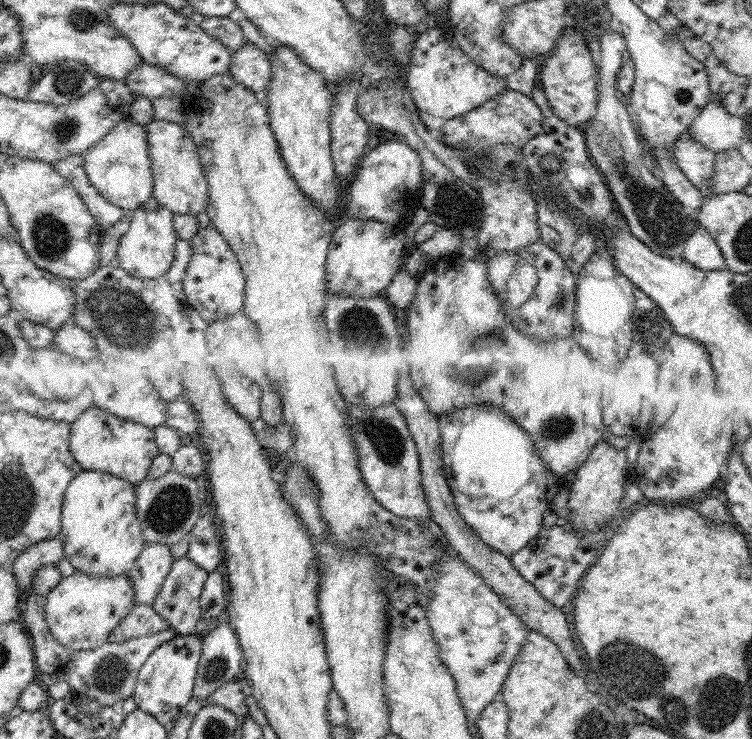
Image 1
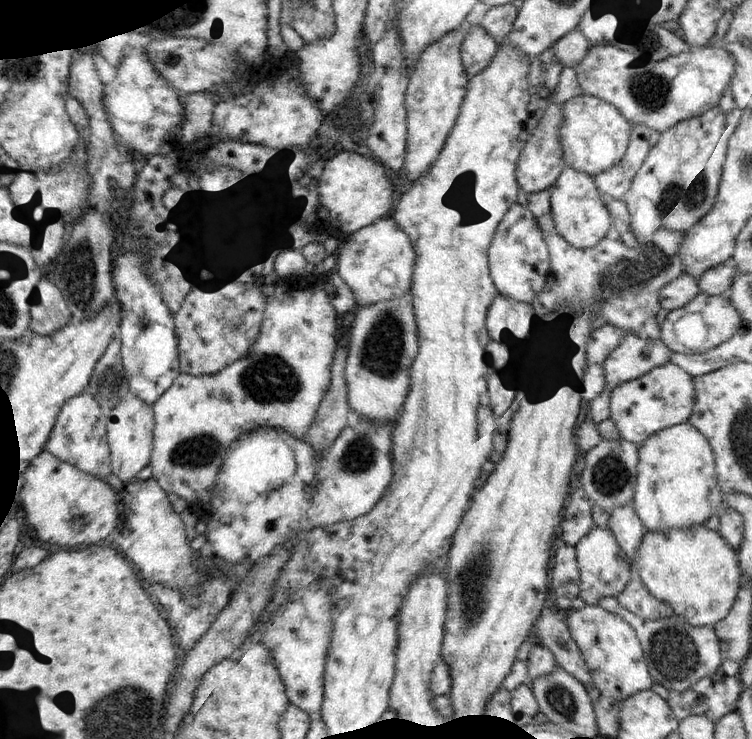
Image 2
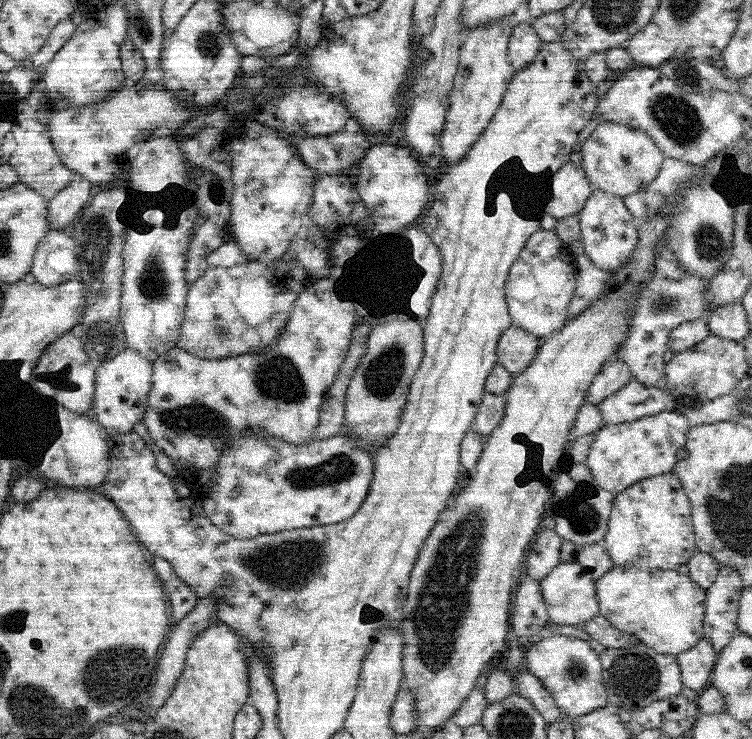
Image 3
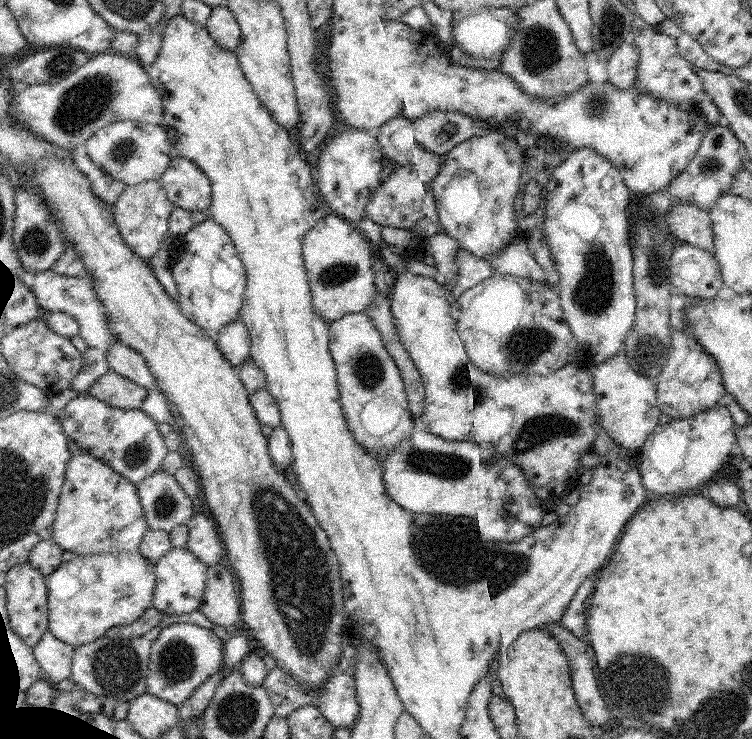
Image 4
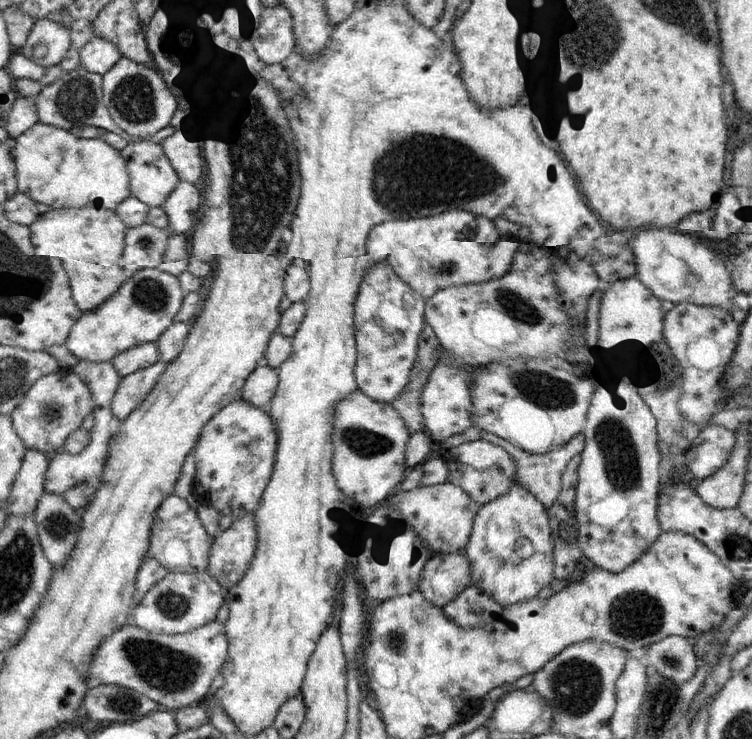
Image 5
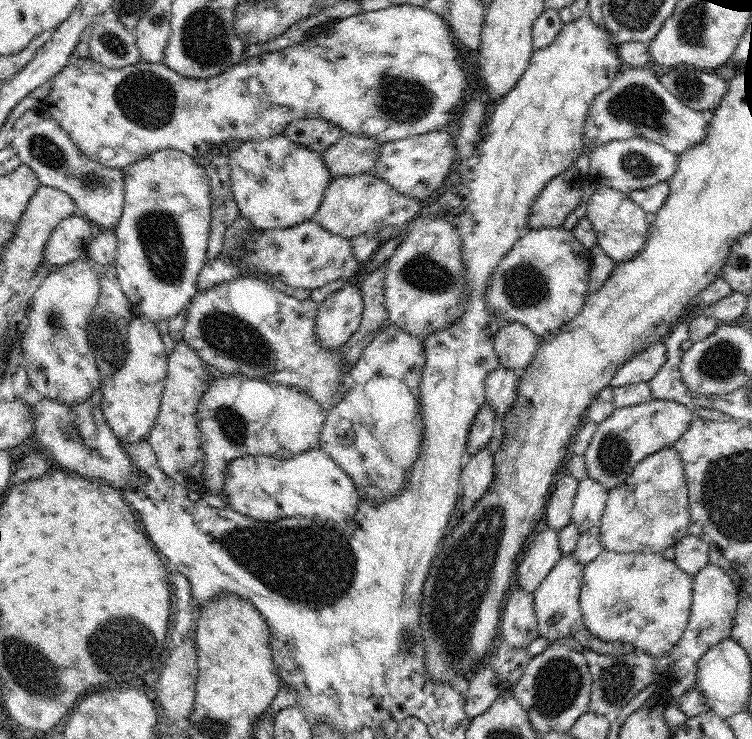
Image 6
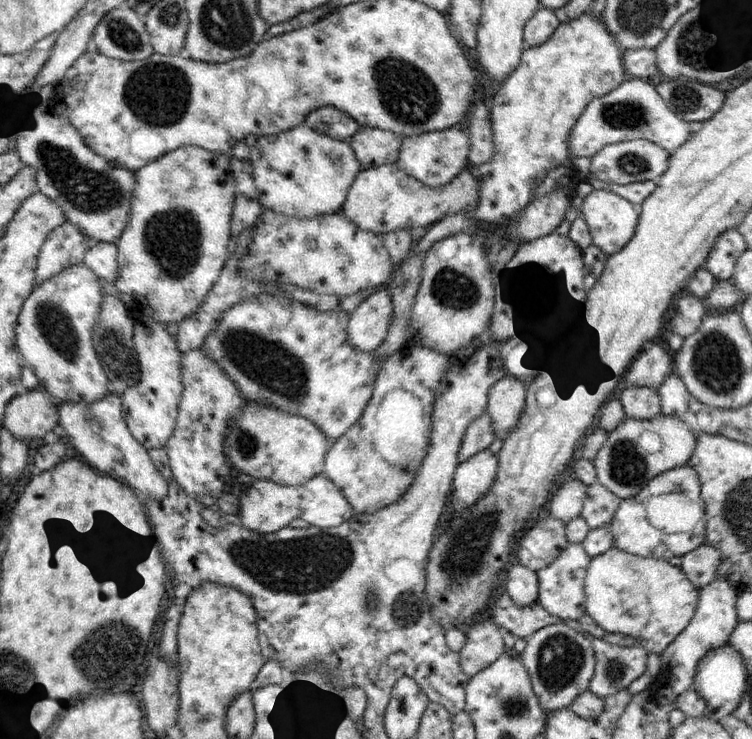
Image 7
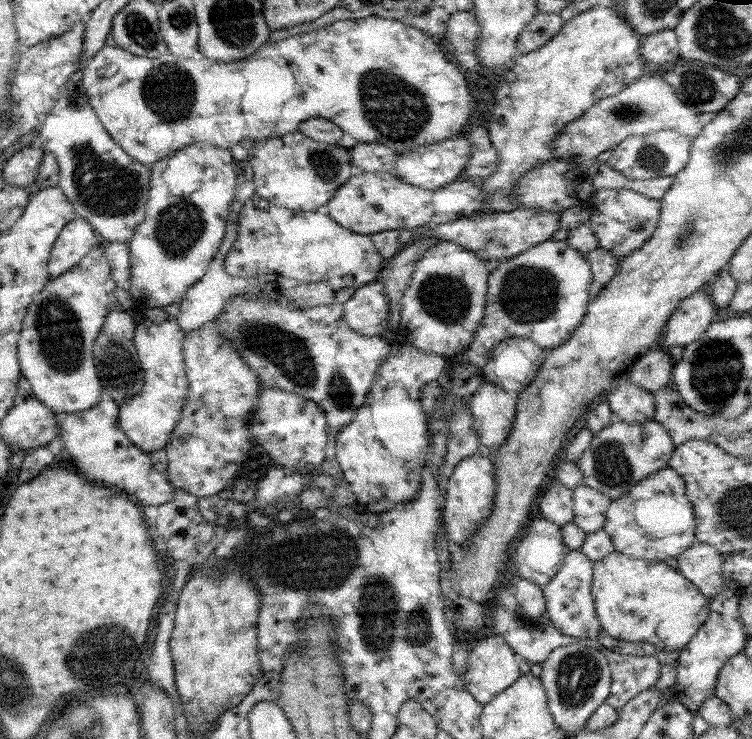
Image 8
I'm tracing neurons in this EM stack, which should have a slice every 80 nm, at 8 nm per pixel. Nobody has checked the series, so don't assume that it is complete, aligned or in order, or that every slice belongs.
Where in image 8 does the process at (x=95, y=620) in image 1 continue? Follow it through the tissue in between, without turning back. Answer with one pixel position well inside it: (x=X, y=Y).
(x=644, y=600)

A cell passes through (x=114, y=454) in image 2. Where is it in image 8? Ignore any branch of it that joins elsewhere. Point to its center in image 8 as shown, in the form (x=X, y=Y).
(x=150, y=418)

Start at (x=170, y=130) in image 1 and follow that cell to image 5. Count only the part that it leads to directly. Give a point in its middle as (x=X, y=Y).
(x=231, y=551)

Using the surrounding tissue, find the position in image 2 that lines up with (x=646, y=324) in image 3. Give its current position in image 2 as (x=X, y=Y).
(x=639, y=283)

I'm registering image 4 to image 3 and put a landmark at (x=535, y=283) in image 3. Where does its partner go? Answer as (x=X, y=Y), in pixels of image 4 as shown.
(x=214, y=273)

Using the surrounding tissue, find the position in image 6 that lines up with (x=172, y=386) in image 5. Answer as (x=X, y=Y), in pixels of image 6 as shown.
(x=602, y=362)

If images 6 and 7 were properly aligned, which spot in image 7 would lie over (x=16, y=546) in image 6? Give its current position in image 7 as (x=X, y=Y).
(x=22, y=549)

